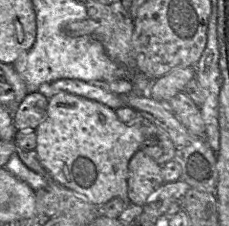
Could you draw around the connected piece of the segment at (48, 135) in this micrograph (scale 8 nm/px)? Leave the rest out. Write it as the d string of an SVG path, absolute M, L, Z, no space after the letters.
M59 91L49 96L45 118L35 132L35 151L51 181L97 206L115 197L129 202L129 161L143 142L140 120L125 124L107 105Z

